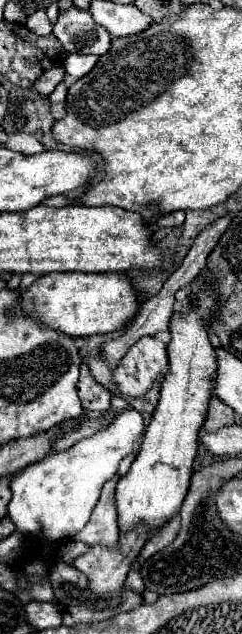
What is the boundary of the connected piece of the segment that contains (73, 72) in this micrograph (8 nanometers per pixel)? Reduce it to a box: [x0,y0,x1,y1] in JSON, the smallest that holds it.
[63,53,99,81]

